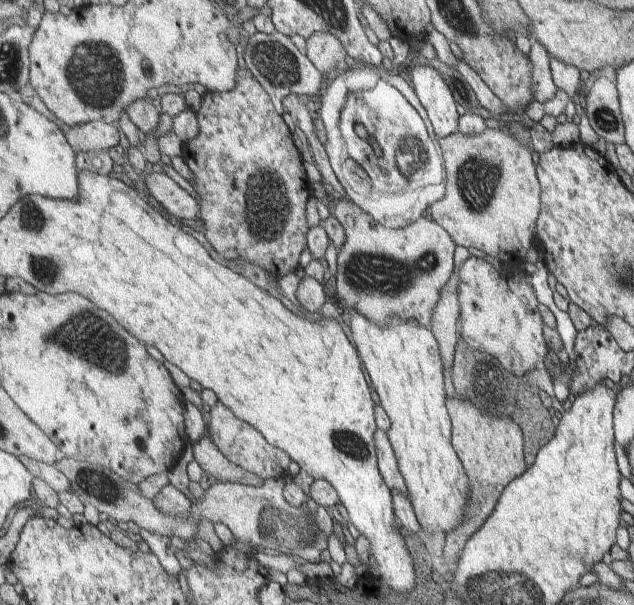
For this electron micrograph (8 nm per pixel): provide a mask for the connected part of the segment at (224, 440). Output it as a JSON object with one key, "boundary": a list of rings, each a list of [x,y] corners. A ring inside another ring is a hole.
{"boundary":[[[219,401],[211,409],[211,423],[209,435],[218,443],[218,447],[224,451],[224,455],[252,473],[263,476],[278,476],[284,478],[289,475],[288,469],[293,457],[286,450],[272,445],[271,441],[258,427],[239,418],[228,405]]]}

